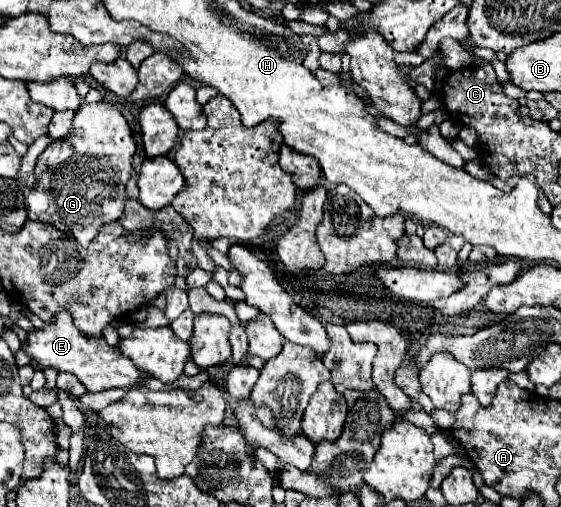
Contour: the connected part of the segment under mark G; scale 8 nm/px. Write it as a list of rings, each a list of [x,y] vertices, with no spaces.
[[[93,102],[93,104],[81,104],[79,110],[75,112],[73,120],[73,132],[65,140],[57,140],[55,144],[49,146],[49,152],[45,152],[37,158],[35,166],[35,178],[37,184],[33,190],[25,192],[25,208],[29,212],[31,220],[41,220],[47,224],[57,226],[65,234],[71,234],[81,242],[81,246],[87,246],[97,230],[113,220],[119,220],[121,210],[125,206],[125,184],[131,178],[133,166],[131,158],[135,154],[137,146],[131,134],[131,128],[125,120],[125,116],[109,102]]]

